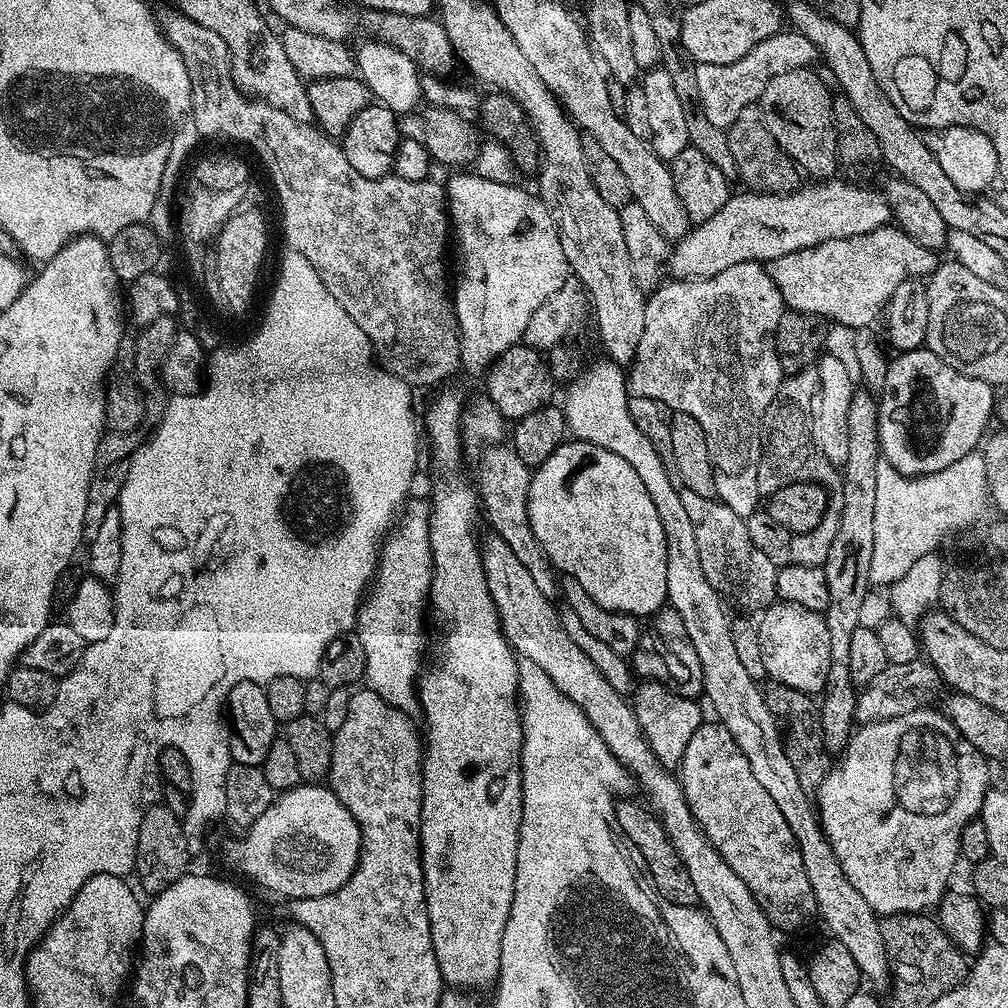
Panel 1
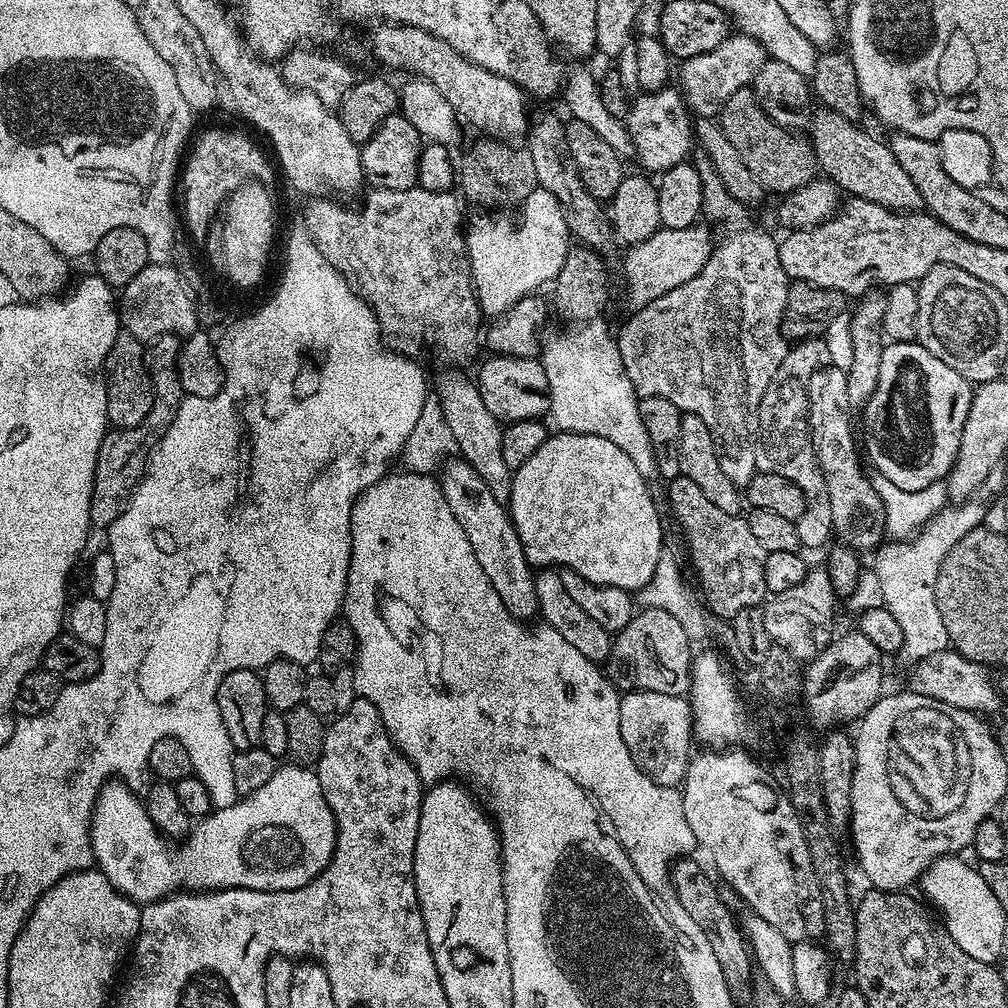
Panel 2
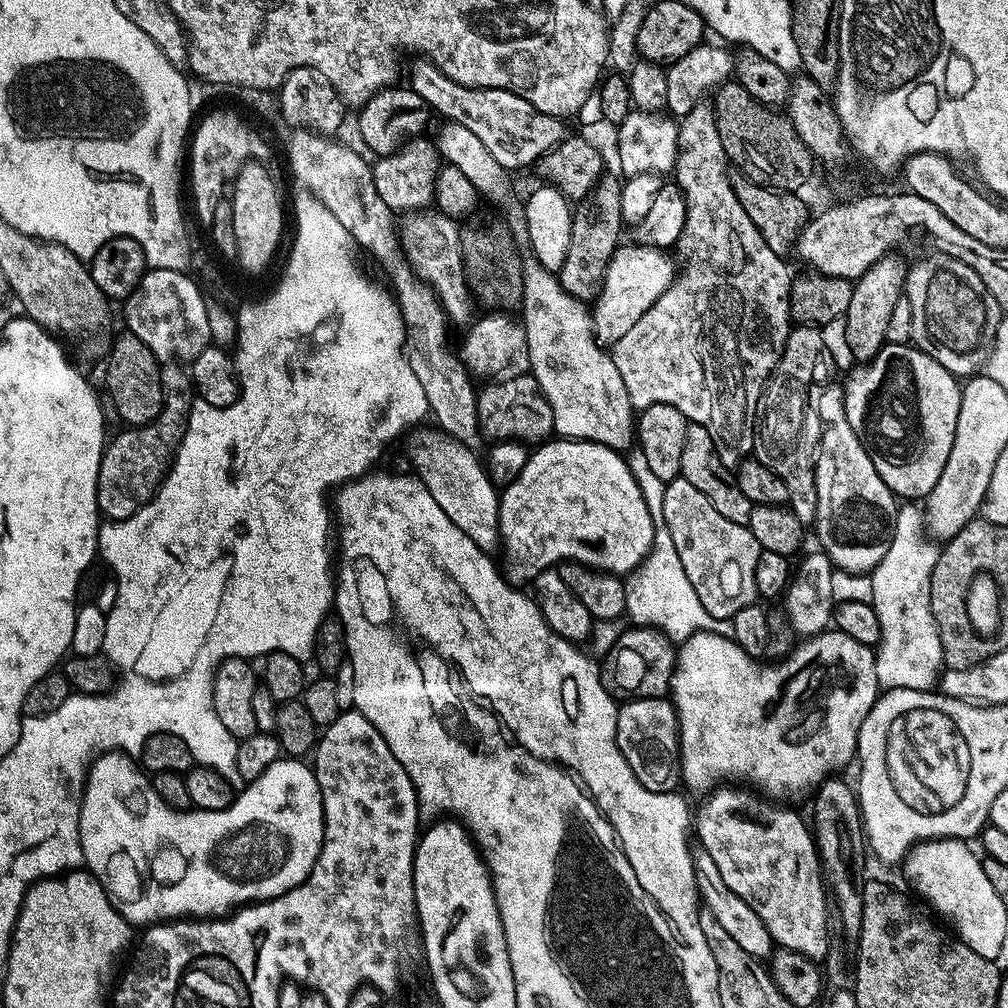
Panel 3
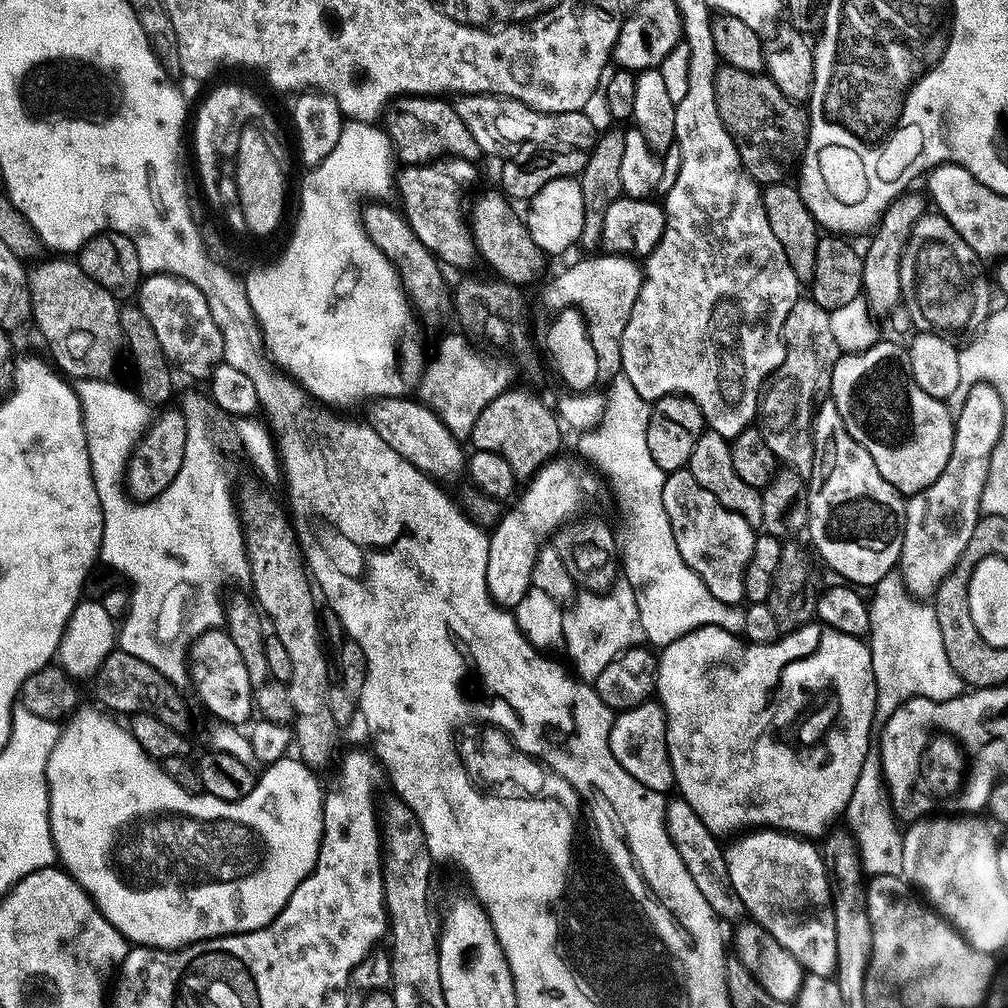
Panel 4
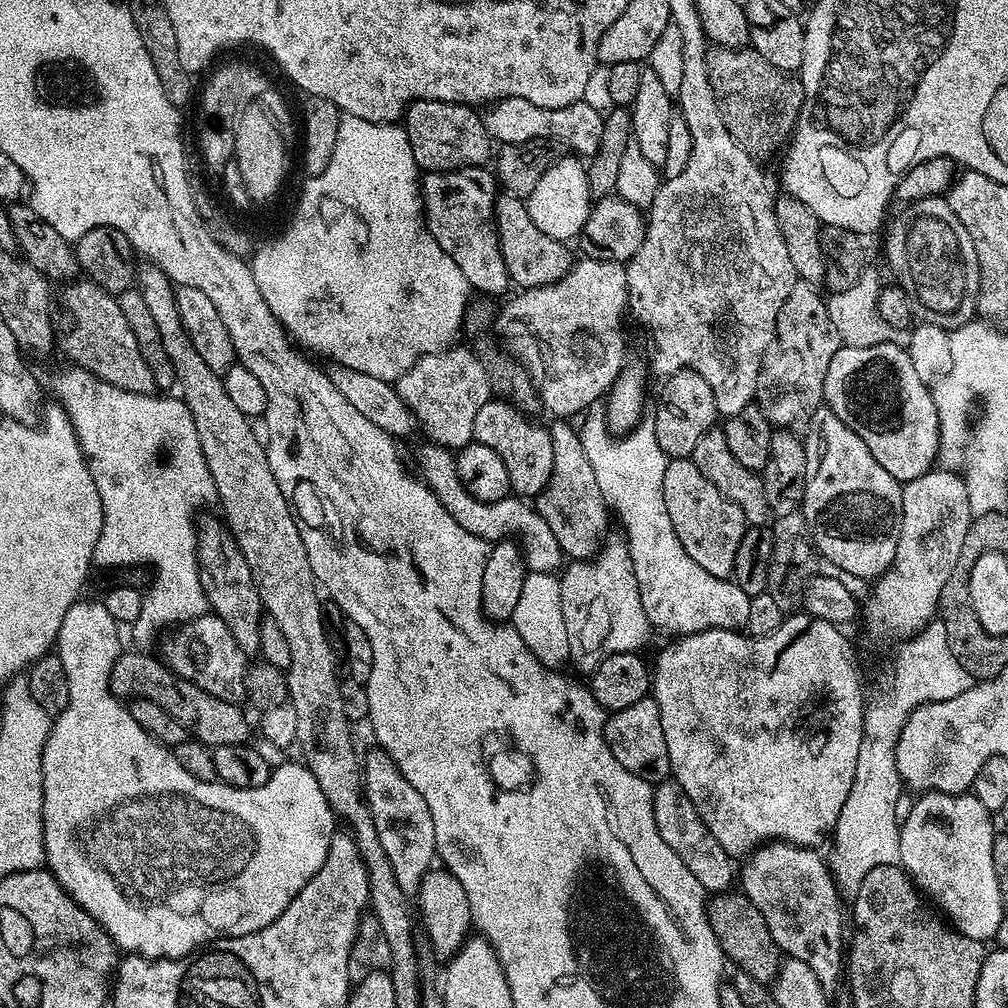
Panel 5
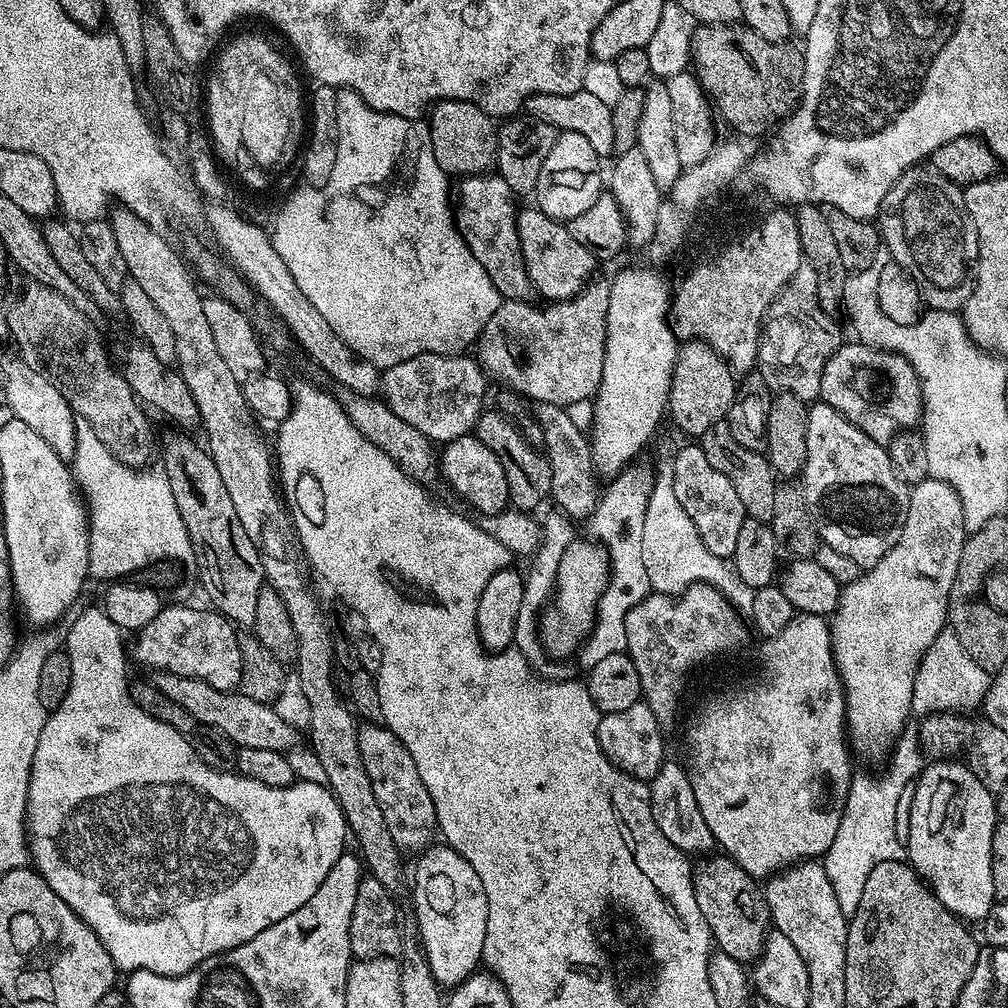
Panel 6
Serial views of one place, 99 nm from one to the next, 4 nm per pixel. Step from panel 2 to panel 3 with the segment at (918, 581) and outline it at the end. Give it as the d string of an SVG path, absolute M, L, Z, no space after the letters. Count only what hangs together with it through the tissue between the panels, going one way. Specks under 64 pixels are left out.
M904 502L896 509L896 525L894 538L890 542L890 550L882 557L882 562L870 573L872 579L872 609L878 614L880 627L880 643L875 649L876 673L881 689L905 688L906 690L922 690L927 692L937 687L944 668L942 642L938 638L938 626L934 622L934 614L930 610L930 574L934 570L934 562L938 555L935 543L926 539L924 513L916 502Z

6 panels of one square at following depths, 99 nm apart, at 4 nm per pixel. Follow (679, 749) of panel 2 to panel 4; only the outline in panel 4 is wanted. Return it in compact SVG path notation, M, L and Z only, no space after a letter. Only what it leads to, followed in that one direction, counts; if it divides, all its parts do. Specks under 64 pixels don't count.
M645 702L633 708L623 709L613 719L608 749L621 763L622 769L642 786L663 794L673 791L676 779L666 746L666 718L659 703Z

